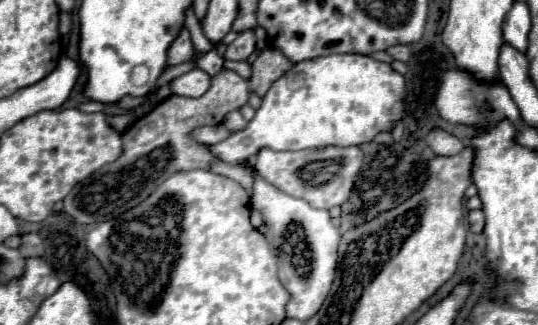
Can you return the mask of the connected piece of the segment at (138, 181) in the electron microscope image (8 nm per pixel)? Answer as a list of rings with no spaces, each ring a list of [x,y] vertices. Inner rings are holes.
[[[267,48],[263,50],[257,60],[253,62],[253,76],[251,80],[243,80],[237,72],[221,70],[211,78],[209,90],[199,98],[185,98],[185,96],[169,96],[149,114],[141,116],[123,136],[123,152],[115,162],[109,162],[95,170],[89,178],[81,180],[63,200],[65,212],[79,224],[99,224],[111,220],[113,216],[141,204],[149,192],[153,192],[161,180],[167,180],[177,170],[207,170],[215,156],[207,150],[207,146],[195,142],[189,132],[197,126],[215,126],[221,124],[225,114],[231,110],[241,108],[249,100],[249,92],[265,96],[267,90],[279,80],[285,72],[295,66],[281,50]]]

